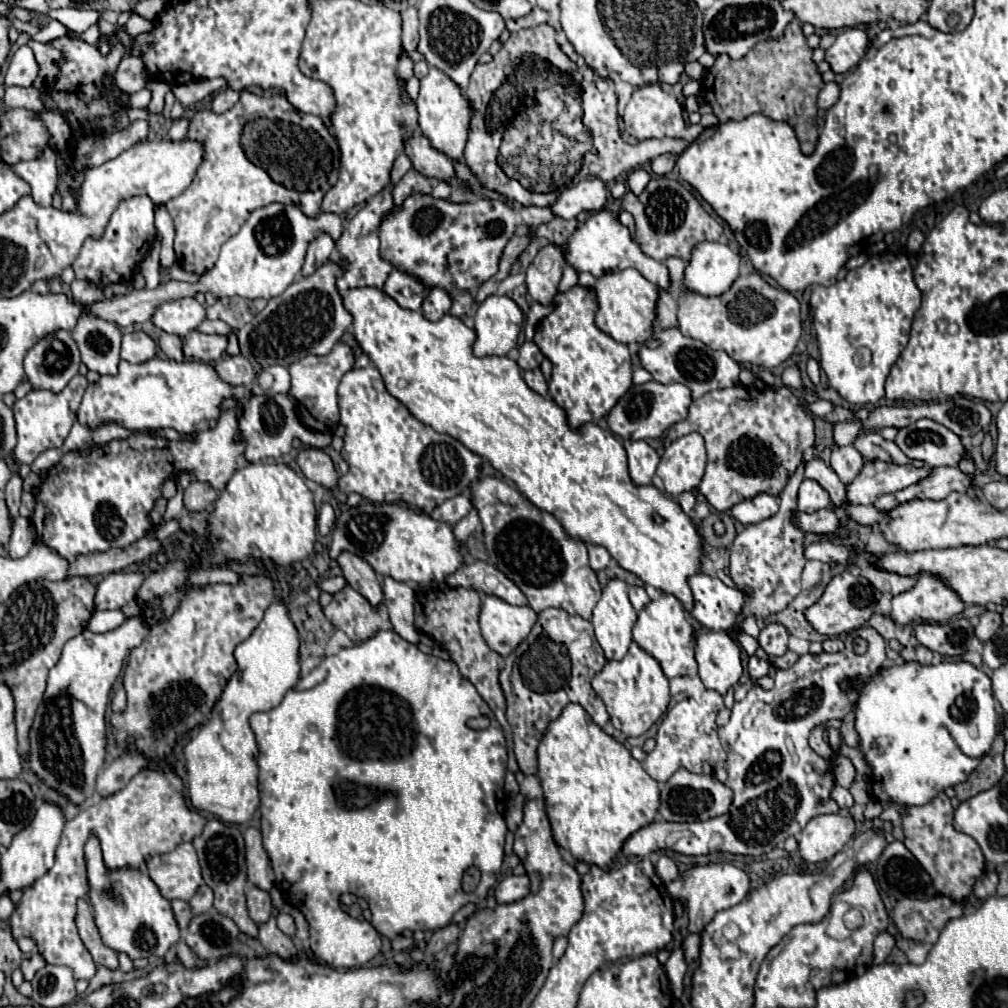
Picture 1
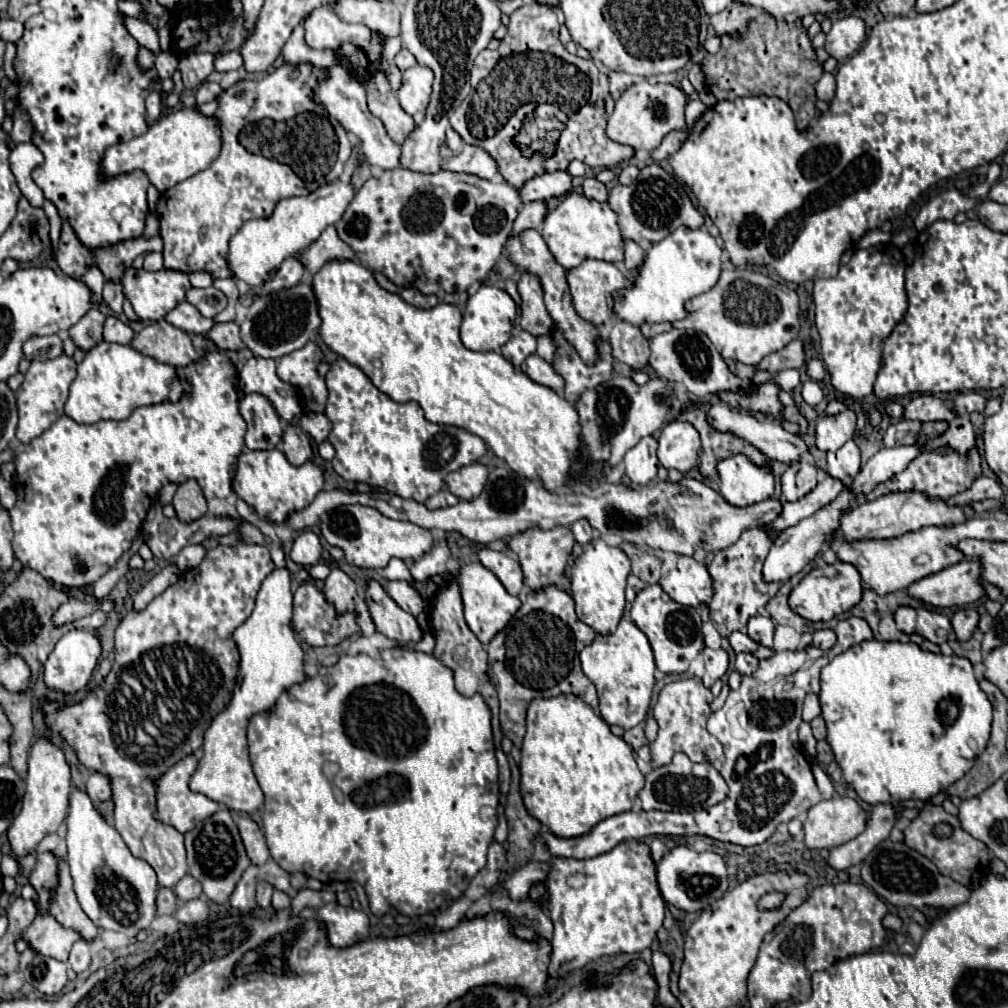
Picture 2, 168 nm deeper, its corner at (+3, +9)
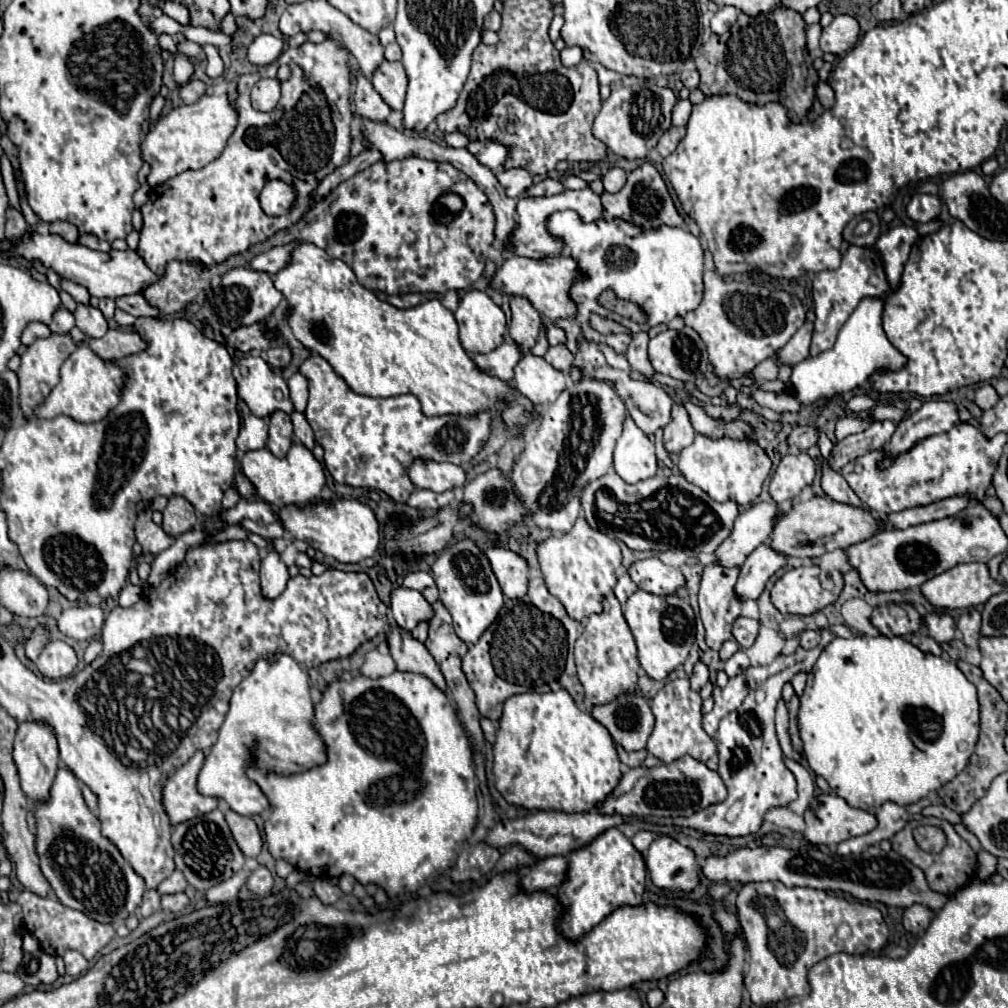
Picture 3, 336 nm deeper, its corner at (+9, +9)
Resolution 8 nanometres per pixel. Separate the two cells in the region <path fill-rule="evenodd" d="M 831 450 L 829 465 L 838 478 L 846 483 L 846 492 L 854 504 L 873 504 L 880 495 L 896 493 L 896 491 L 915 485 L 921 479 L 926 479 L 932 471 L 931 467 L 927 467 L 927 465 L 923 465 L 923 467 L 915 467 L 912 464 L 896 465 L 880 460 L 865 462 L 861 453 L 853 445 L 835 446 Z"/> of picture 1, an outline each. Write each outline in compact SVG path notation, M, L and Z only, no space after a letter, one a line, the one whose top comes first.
M853 445L835 446L831 450L831 469L843 483L854 482L865 465L861 453Z
M885 461L865 462L861 475L846 484L846 492L854 504L870 505L880 495L896 493L926 479L931 467L915 467L912 464L896 465Z

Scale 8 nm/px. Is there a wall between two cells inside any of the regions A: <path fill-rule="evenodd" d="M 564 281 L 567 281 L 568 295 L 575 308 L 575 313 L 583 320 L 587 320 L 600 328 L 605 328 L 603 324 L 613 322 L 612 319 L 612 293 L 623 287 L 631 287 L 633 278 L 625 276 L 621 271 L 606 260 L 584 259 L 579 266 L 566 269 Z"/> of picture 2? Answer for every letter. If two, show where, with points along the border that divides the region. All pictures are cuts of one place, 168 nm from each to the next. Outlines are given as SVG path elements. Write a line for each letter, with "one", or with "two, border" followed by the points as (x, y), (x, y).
A: one

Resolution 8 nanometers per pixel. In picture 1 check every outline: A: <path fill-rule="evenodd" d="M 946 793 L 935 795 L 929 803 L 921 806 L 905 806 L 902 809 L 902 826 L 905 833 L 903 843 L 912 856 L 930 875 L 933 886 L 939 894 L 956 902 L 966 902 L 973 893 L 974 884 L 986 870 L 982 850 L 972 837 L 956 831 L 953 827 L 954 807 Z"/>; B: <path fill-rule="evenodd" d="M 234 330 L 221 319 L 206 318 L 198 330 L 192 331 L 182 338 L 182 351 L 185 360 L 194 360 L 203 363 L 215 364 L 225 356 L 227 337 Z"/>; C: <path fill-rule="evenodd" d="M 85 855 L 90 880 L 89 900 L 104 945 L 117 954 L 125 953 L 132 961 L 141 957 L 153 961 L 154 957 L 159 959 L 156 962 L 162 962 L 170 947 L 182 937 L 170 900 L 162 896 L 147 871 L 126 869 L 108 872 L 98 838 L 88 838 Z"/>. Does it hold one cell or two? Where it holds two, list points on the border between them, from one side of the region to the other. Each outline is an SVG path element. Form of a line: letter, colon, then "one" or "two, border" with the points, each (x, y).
A: one
B: two, border (196, 330), (222, 334), (226, 338)
C: one

